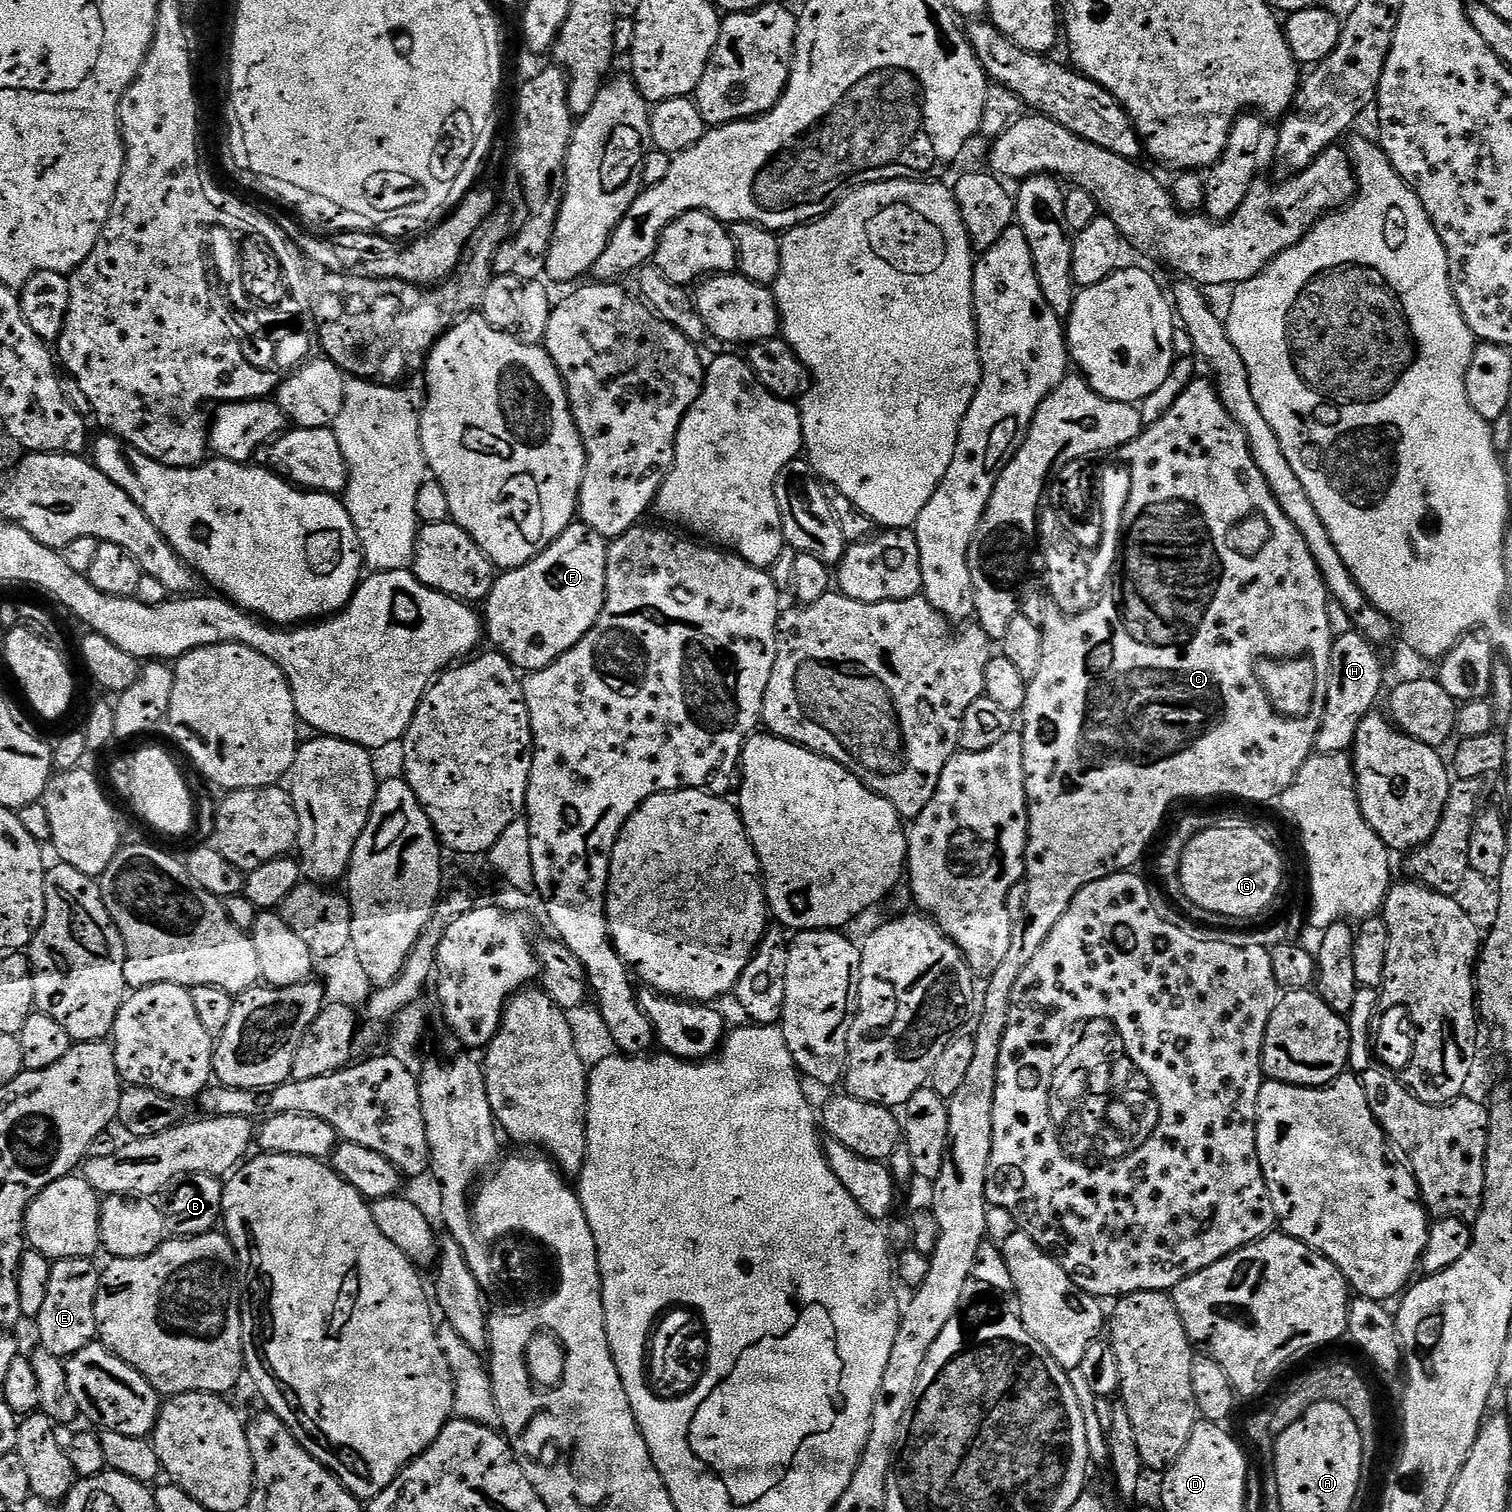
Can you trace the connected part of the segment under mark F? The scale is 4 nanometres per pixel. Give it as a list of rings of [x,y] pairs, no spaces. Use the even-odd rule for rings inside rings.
[[[573,522],[545,552],[538,554],[532,561],[524,564],[520,568],[509,568],[501,571],[499,575],[493,579],[490,594],[482,604],[482,620],[486,625],[486,636],[487,639],[489,636],[489,638],[497,644],[493,645],[495,645],[503,655],[507,656],[517,669],[523,670],[523,668],[525,668],[523,671],[531,674],[542,670],[546,666],[550,666],[562,654],[569,652],[569,650],[596,625],[604,609],[604,591],[606,590],[606,574],[608,573],[608,545],[609,541],[605,539],[605,537],[599,536],[593,528],[588,528],[583,522]]]

